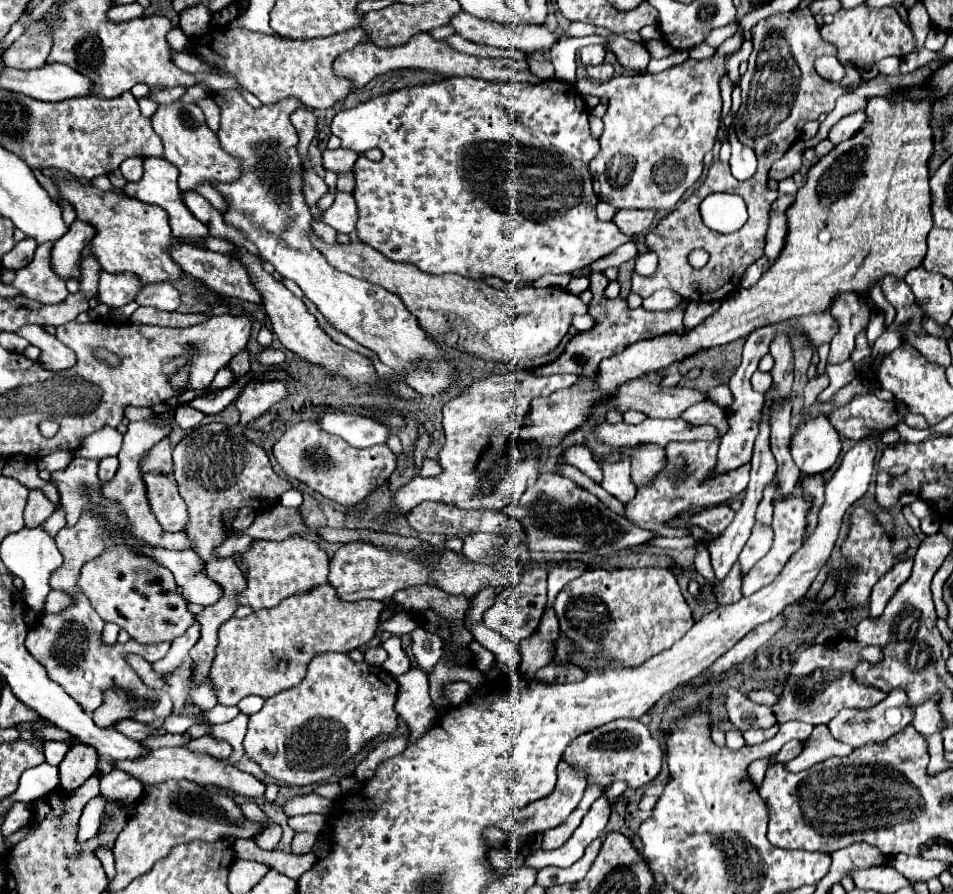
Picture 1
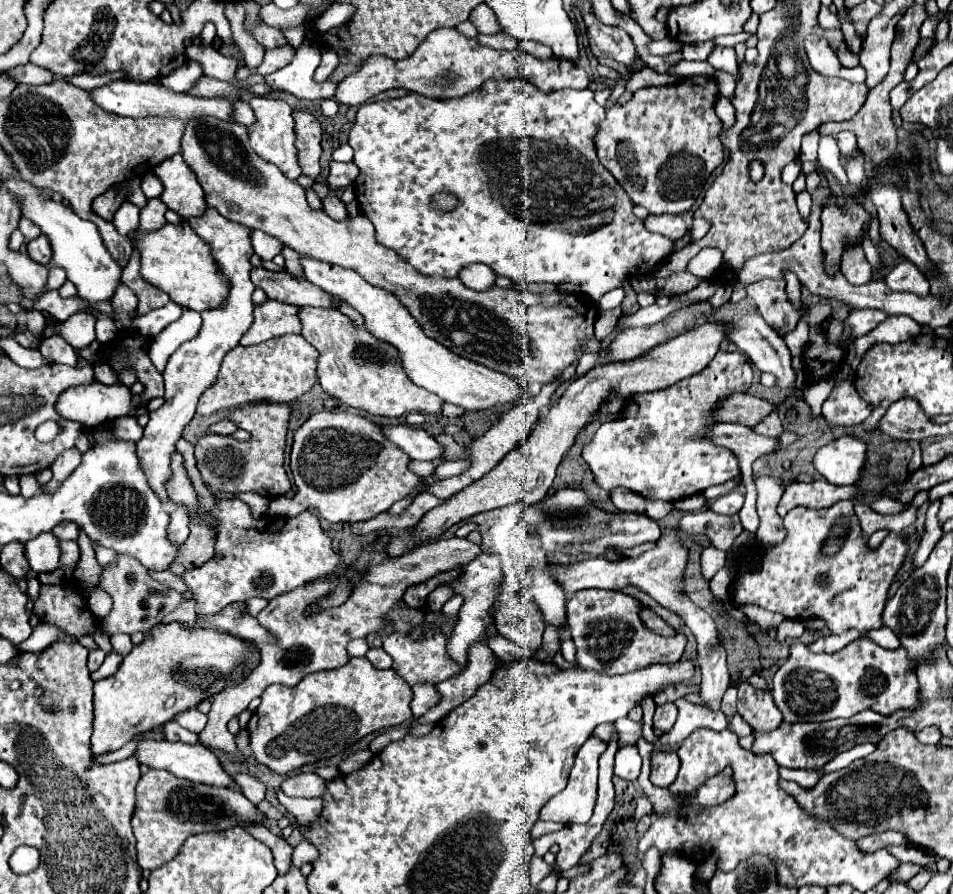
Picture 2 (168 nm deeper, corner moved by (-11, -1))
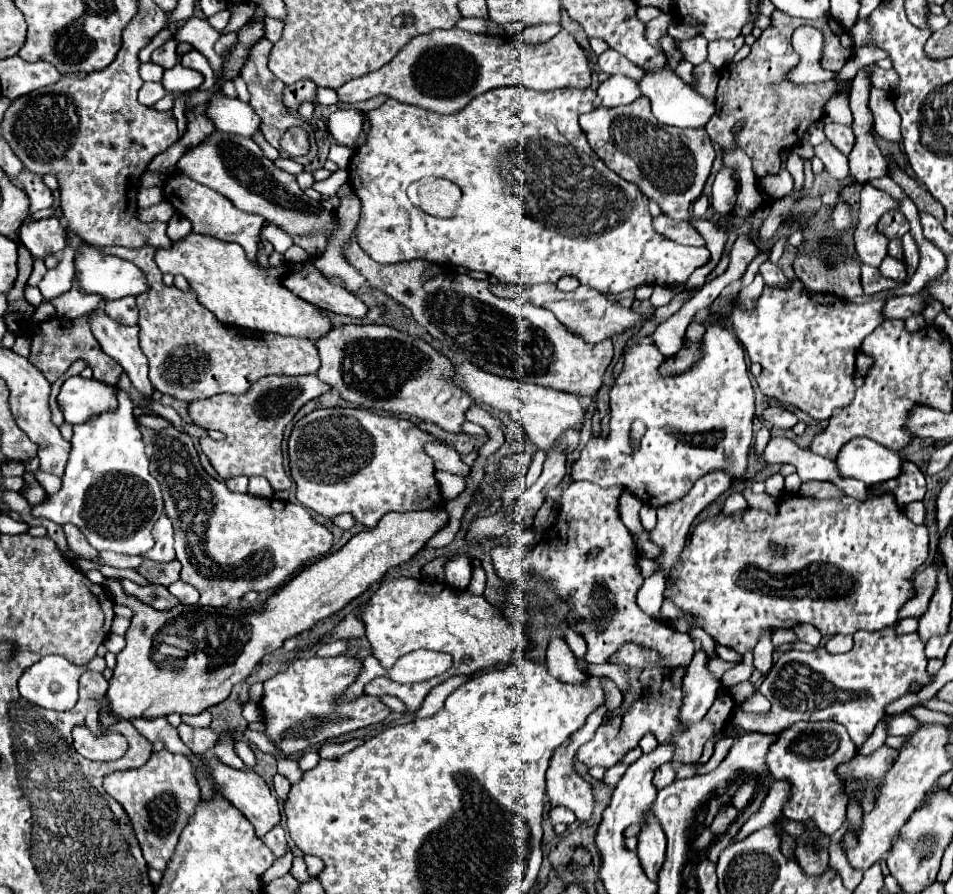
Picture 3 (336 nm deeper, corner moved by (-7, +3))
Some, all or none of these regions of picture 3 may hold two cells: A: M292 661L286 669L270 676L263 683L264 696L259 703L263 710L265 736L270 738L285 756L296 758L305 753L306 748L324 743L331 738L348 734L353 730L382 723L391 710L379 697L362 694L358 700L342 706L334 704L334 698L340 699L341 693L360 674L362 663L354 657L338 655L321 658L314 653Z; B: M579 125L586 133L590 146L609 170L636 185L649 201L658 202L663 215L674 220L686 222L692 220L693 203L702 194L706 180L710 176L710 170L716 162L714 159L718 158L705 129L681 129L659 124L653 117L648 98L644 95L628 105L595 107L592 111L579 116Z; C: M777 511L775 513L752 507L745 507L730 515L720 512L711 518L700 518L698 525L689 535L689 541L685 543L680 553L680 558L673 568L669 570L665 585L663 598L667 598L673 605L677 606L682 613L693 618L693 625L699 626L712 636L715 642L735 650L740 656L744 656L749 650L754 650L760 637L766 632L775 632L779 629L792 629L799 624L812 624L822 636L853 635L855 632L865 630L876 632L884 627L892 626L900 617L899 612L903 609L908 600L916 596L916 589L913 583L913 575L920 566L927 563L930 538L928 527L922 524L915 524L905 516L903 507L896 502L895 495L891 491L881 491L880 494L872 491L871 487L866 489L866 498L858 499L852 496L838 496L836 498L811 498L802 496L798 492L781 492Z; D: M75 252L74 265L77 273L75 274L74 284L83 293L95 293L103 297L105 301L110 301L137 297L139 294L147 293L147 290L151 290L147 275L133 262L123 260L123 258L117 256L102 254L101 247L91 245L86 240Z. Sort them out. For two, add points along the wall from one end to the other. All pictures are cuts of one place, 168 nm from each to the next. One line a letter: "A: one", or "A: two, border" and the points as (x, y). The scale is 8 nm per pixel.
A: one
B: one
C: one
D: one

